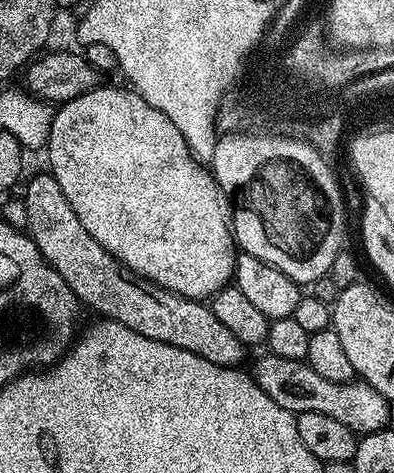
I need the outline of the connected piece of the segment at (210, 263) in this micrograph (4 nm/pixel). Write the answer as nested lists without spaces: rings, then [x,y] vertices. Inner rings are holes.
[[[101,86],[74,98],[70,102],[59,105],[53,111],[50,138],[46,149],[49,164],[47,167],[50,169],[50,174],[58,182],[58,186],[62,186],[62,194],[66,194],[66,202],[70,202],[74,214],[78,214],[78,222],[82,222],[82,226],[86,226],[90,238],[94,238],[94,242],[98,242],[98,246],[105,248],[129,272],[137,276],[144,276],[150,282],[154,282],[174,294],[182,294],[191,300],[207,301],[216,293],[229,287],[232,271],[236,265],[238,249],[236,241],[232,238],[229,201],[216,185],[216,178],[211,171],[199,160],[193,158],[187,142],[178,130],[178,126],[174,126],[174,122],[170,122],[170,118],[166,118],[166,114],[162,114],[162,110],[154,110],[154,106],[147,104],[137,92],[131,91],[127,87],[124,88]]]

